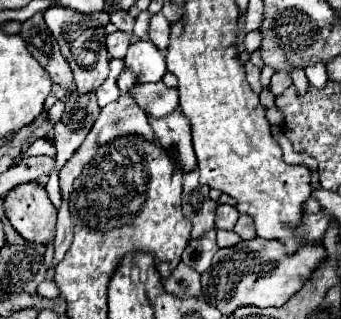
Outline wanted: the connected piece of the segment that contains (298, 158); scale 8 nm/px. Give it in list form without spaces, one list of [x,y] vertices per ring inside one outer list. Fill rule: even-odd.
[[[271,126],[271,132],[273,132],[273,138],[277,140],[277,144],[281,146],[281,150],[283,150],[283,160],[285,160],[287,164],[305,164],[307,168],[315,168],[315,160],[309,158],[307,154],[295,152],[293,146],[291,146],[291,142],[283,136],[283,132],[281,132],[279,126]]]

